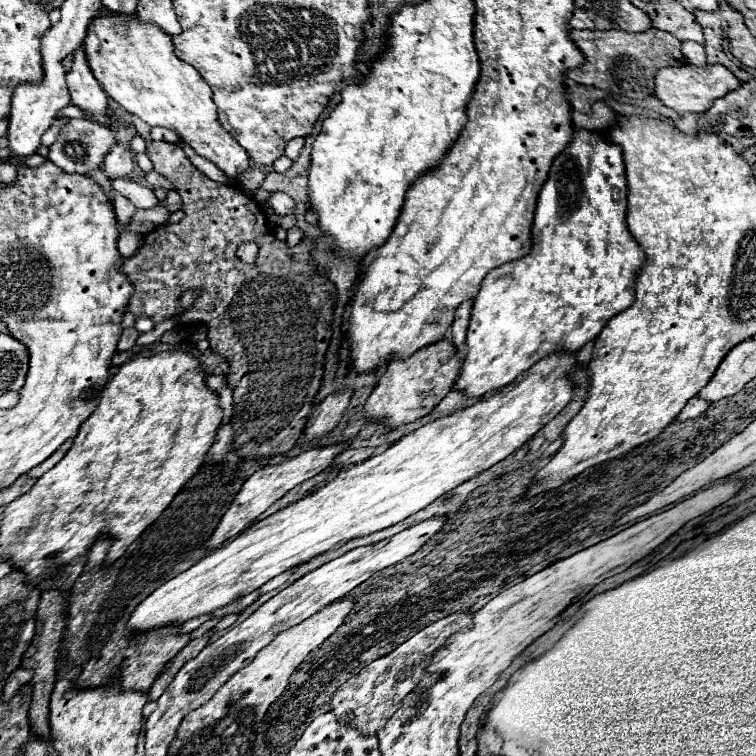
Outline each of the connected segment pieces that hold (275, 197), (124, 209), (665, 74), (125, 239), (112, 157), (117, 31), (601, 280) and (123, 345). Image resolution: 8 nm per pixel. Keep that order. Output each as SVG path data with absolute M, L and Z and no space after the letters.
M274 192L274 194L270 196L268 204L270 204L278 214L282 214L282 216L286 216L286 214L290 214L290 212L294 210L292 198L290 198L288 194L284 194L284 192Z
M114 194L112 206L114 206L114 212L116 212L116 220L118 220L118 224L126 224L126 222L130 222L132 214L136 212L134 204L132 204L126 196L122 196L122 194Z
M684 64L680 68L664 68L656 72L656 96L672 110L676 110L678 114L702 114L708 110L710 102L714 102L716 98L722 98L726 92L736 90L740 86L740 80L730 72L724 70L722 64L706 64L706 66L692 66L692 64Z
M122 232L120 240L118 240L118 250L122 256L132 256L140 248L140 244L142 244L142 240L138 238L138 234Z
M122 144L116 146L116 150L110 150L110 154L102 162L102 172L112 180L130 176L132 170L134 170L134 156Z
M126 14L98 18L92 20L88 26L84 48L96 80L116 104L142 118L148 126L162 126L174 130L182 142L186 142L198 156L216 164L228 178L238 178L242 172L250 168L250 160L244 148L232 136L228 136L228 132L224 132L224 128L218 122L218 108L212 100L210 86L206 86L204 78L190 64L186 64L174 54L174 44L170 36L164 34L158 26L140 24L136 18L130 18Z
M576 130L574 140L564 148L562 154L556 156L548 180L540 190L538 202L536 202L536 214L534 214L534 226L532 226L532 250L528 256L520 258L520 260L512 260L504 266L498 266L496 270L490 270L490 274L486 274L484 284L474 300L472 306L472 314L470 314L470 326L468 326L468 336L466 336L466 360L460 372L460 378L456 382L456 388L464 390L466 396L472 398L482 398L488 392L500 390L502 386L510 384L518 374L526 372L532 364L536 364L540 358L548 356L548 352L556 350L556 348L564 348L564 350L580 350L588 340L596 338L600 334L600 330L606 326L606 322L620 314L622 310L630 308L634 302L634 286L636 286L636 278L638 272L642 270L646 256L642 254L642 250L638 248L638 244L634 242L634 238L628 232L626 226L626 192L628 192L628 184L626 184L626 166L624 166L624 158L622 158L622 148L612 144L610 140L604 138L604 134L598 132L590 132L590 130Z
M126 328L126 330L122 330L120 340L118 340L118 350L130 350L130 348L136 344L138 336L140 336L140 334L138 334L136 328Z

